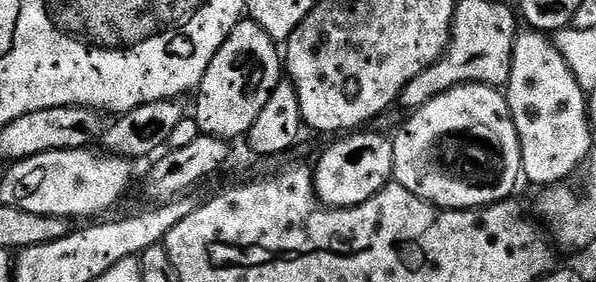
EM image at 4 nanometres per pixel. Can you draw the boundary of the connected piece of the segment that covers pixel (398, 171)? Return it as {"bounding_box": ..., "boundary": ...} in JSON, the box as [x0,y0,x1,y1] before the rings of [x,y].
{"bounding_box":[393,83,523,209],"boundary":[[[468,83],[458,85],[425,103],[410,114],[411,117],[399,129],[399,134],[394,134],[393,140],[393,163],[395,164],[394,180],[401,187],[413,191],[421,199],[425,199],[431,205],[436,205],[438,209],[481,209],[489,205],[496,205],[499,201],[506,201],[512,196],[515,184],[523,177],[523,164],[521,163],[521,143],[517,135],[517,127],[513,123],[513,115],[509,111],[509,103],[506,96],[496,86],[481,85],[478,83]]]}

